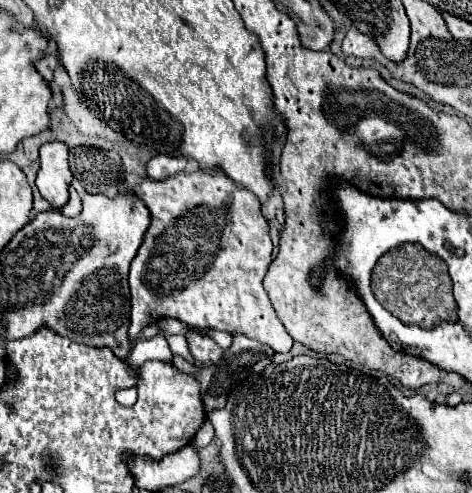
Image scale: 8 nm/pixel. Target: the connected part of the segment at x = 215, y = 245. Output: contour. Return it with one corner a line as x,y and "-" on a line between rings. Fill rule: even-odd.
195,171
177,173
163,181
145,179
125,191
139,197
151,213
151,225
143,243
131,261
129,287
131,287
131,343
137,341
141,329
159,319
173,317
187,325
205,329
221,329
243,333
269,345
277,353
289,353
293,339
275,315
275,309
263,289
263,277
271,265
271,237
269,223
259,209
259,199
245,187
235,185
221,171

